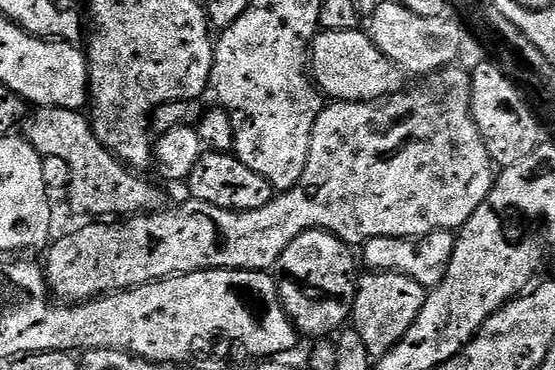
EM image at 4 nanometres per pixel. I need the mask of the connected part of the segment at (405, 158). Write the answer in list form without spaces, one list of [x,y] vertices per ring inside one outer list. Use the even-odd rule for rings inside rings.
[[[461,65],[442,67],[432,76],[433,87],[409,87],[400,91],[386,94],[384,97],[363,103],[330,102],[322,106],[319,117],[315,121],[315,129],[311,133],[311,149],[307,157],[307,169],[303,169],[303,177],[299,177],[297,186],[289,191],[274,194],[273,200],[263,209],[250,211],[228,211],[222,207],[211,205],[207,201],[186,198],[186,203],[173,207],[170,211],[158,209],[152,213],[142,213],[126,218],[124,221],[89,221],[86,227],[73,231],[70,235],[58,234],[48,244],[49,256],[43,259],[45,276],[49,280],[49,290],[58,300],[68,301],[73,305],[80,305],[99,295],[108,295],[114,291],[125,291],[128,287],[147,285],[151,281],[166,279],[172,275],[186,275],[207,269],[226,267],[232,271],[267,271],[276,268],[279,257],[295,237],[304,231],[329,231],[350,245],[363,245],[368,239],[391,237],[392,239],[419,239],[422,235],[429,235],[432,231],[460,231],[461,226],[483,205],[487,193],[491,193],[495,178],[495,164],[487,153],[487,140],[481,136],[481,127],[478,120],[473,118],[473,105],[471,102],[471,75],[464,71]]]

